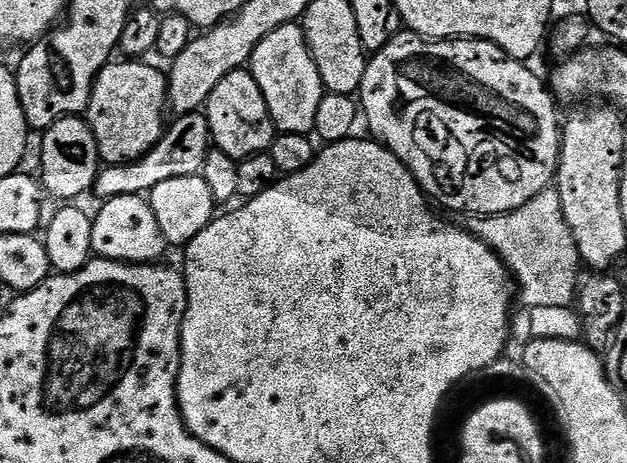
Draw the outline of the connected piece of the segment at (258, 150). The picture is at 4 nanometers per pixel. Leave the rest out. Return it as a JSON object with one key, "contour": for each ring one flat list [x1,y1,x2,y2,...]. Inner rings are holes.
{"contour":[[245,69,227,73,219,81,203,107,203,114,209,120,212,146,238,161,266,154,279,134,255,77]]}

